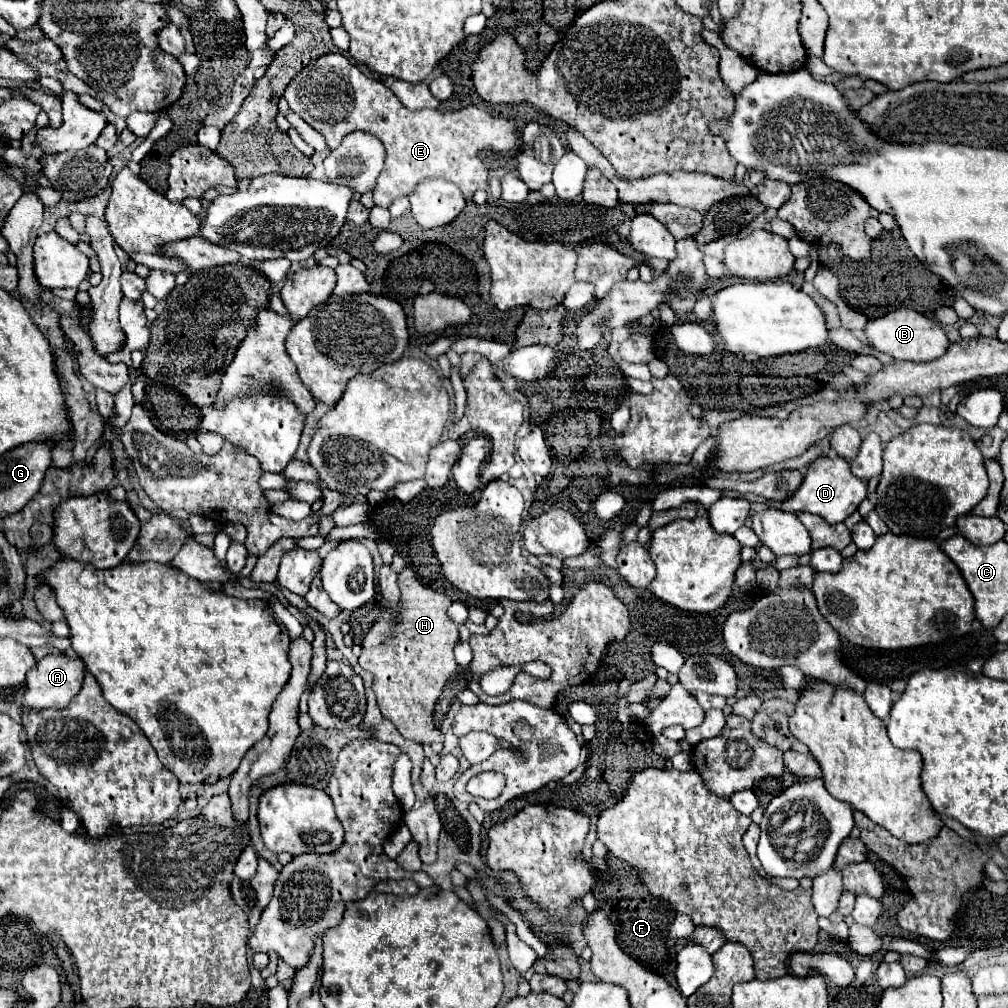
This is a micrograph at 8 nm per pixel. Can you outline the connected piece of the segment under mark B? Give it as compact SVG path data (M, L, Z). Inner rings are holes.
M898 308L882 318L870 320L864 328L868 344L888 356L892 356L894 360L912 360L912 362L930 362L936 360L938 356L942 356L948 348L948 338L944 334L944 330L940 328L940 324L936 324L934 320L926 318L924 314L910 310L910 308Z

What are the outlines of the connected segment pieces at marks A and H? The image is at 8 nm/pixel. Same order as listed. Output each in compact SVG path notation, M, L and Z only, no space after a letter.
M66 654L44 656L28 672L28 688L20 694L22 706L26 708L66 708L68 702L80 692L84 680L84 662L82 658L68 658Z
M410 568L398 576L402 590L402 620L392 622L390 616L382 616L362 640L362 654L358 658L360 666L372 672L372 690L378 700L378 708L386 720L390 720L404 738L418 744L432 744L442 740L442 732L432 720L434 704L438 702L442 690L460 666L454 660L454 646L460 640L456 624L448 618L446 610L452 600L432 588L422 586Z

